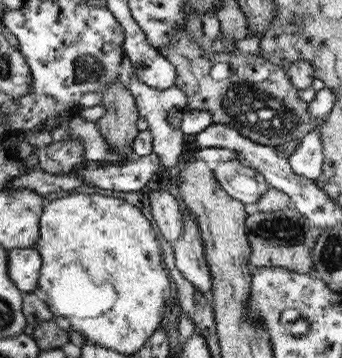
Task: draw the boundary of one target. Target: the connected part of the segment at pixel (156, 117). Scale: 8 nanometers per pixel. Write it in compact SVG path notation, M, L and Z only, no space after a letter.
M135 73L131 76L131 84L128 88L134 96L141 118L147 120L148 129L153 138L153 152L159 156L161 164L166 168L177 168L184 162L186 153L183 151L183 137L181 132L181 119L187 112L188 98L183 90L176 85L171 86L167 93L158 89L152 89L144 84Z

